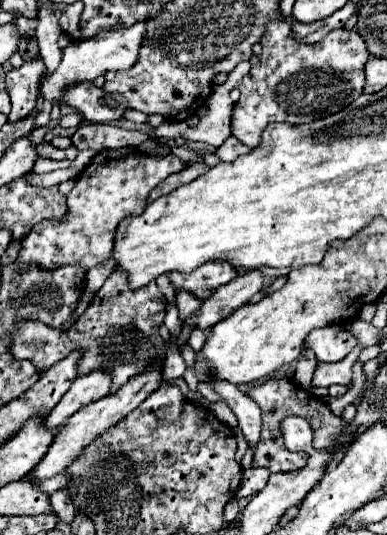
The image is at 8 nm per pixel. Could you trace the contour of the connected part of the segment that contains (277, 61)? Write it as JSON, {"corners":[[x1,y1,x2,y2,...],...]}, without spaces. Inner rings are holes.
{"corners":[[274,20,266,26,260,44,262,44,262,54,250,60,252,70,238,84,240,100,234,104,232,110,232,136,250,148,258,146,260,134,270,122,288,122,288,124,312,122,346,108,362,94,364,64,370,58,370,54,366,54,366,44,358,36,358,32,350,32,344,28,334,30,322,42,304,46,290,36,290,24,286,24,284,20]]}

